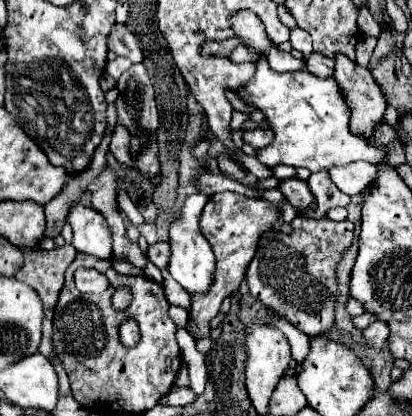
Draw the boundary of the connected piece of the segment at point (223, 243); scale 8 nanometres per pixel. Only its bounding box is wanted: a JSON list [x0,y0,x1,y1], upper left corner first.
[187,192,281,340]

